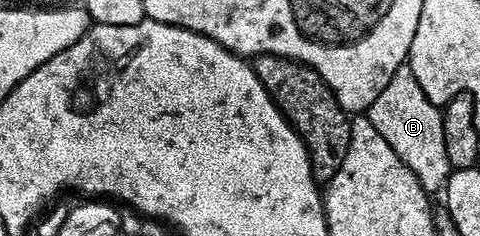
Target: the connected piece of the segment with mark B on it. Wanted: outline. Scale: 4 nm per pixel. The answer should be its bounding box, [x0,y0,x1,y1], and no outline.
[366,63,452,194]

